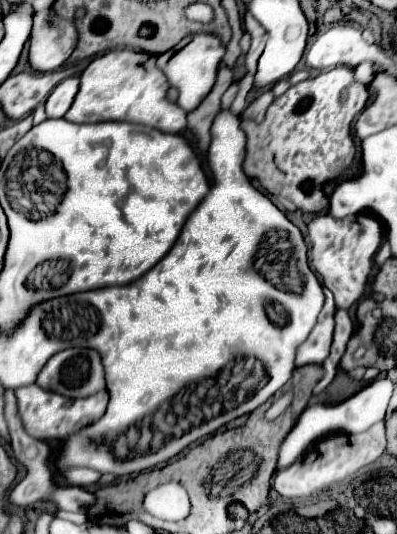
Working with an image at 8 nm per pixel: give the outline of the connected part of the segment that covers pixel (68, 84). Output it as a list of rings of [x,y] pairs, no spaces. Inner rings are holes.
[[[71,76],[71,78],[65,78],[63,82],[59,82],[59,86],[53,88],[53,92],[49,94],[49,98],[45,102],[47,118],[63,118],[73,102],[77,90],[79,90],[77,76]]]

